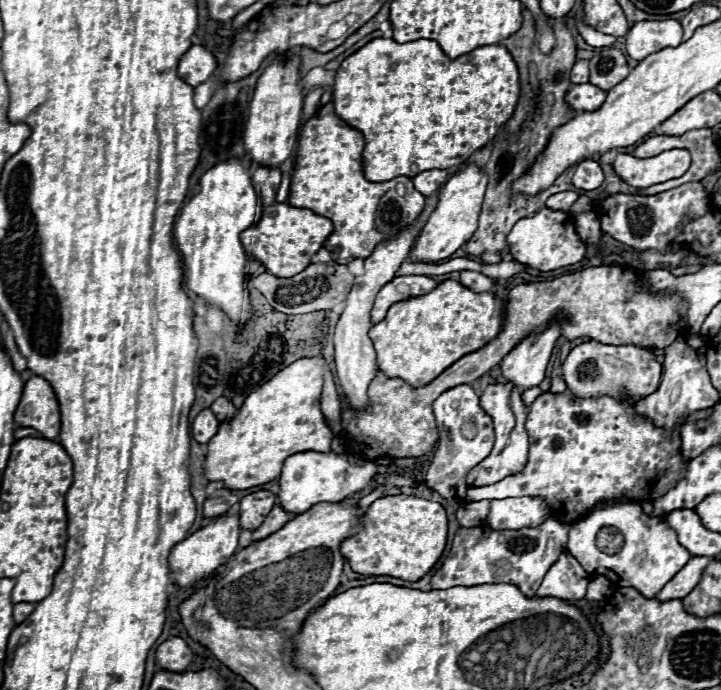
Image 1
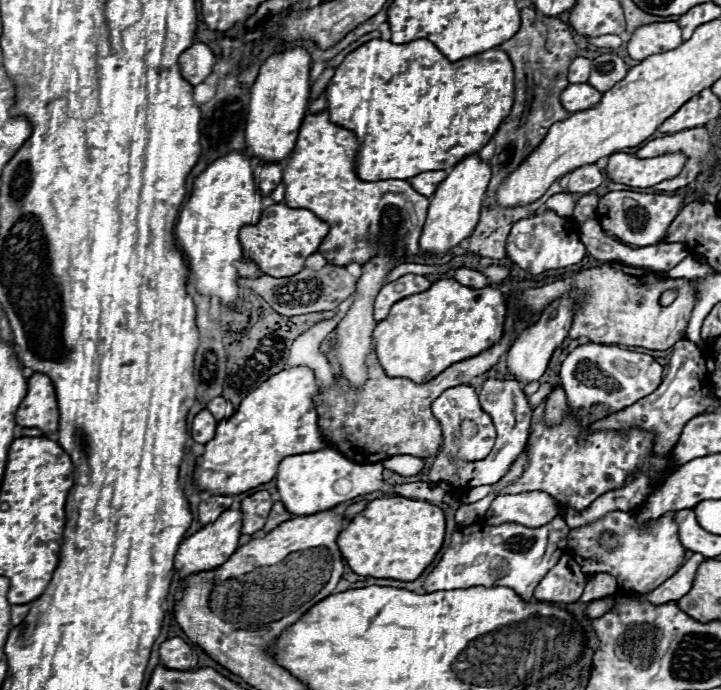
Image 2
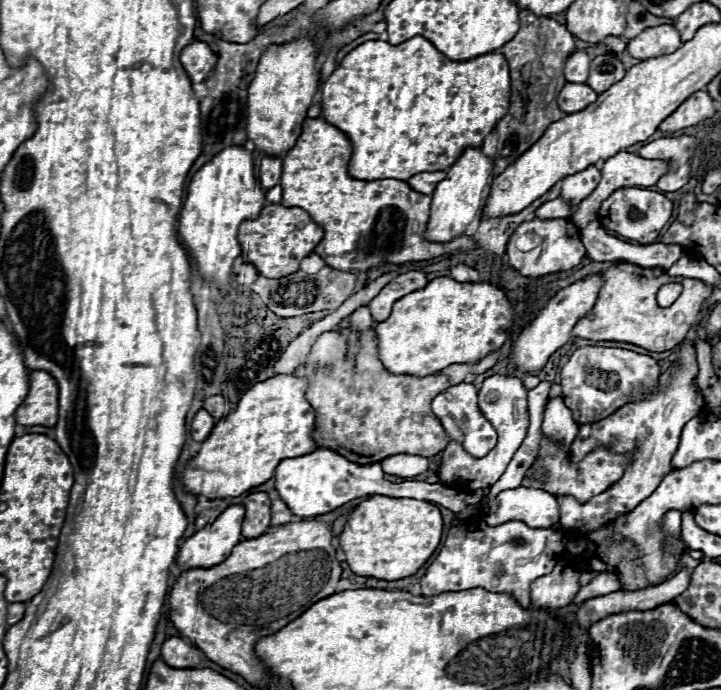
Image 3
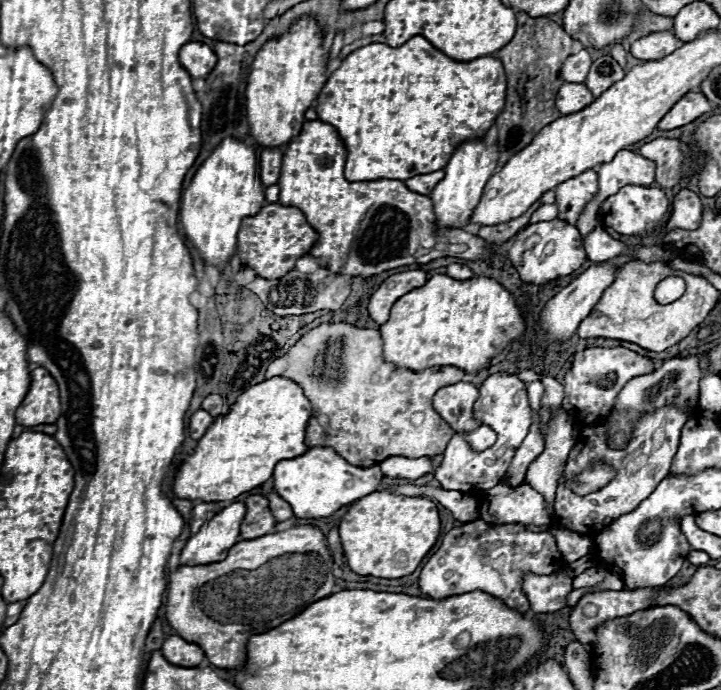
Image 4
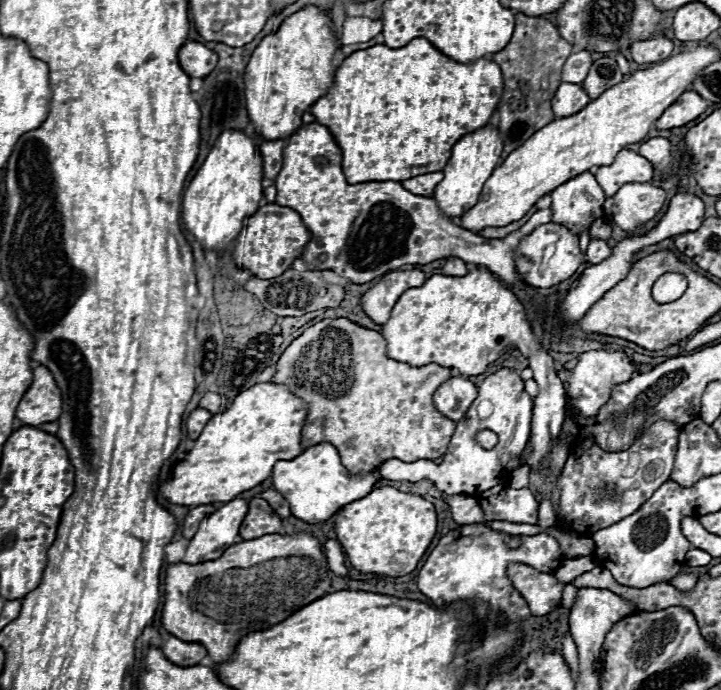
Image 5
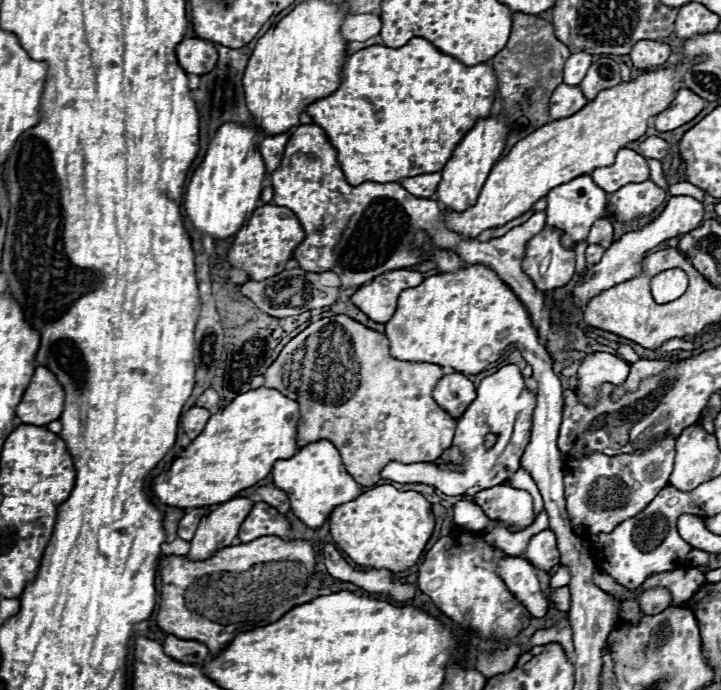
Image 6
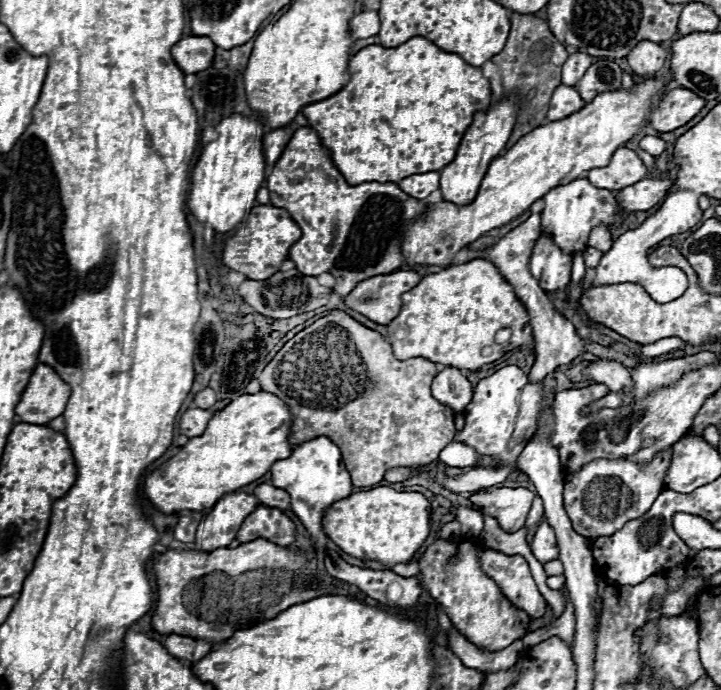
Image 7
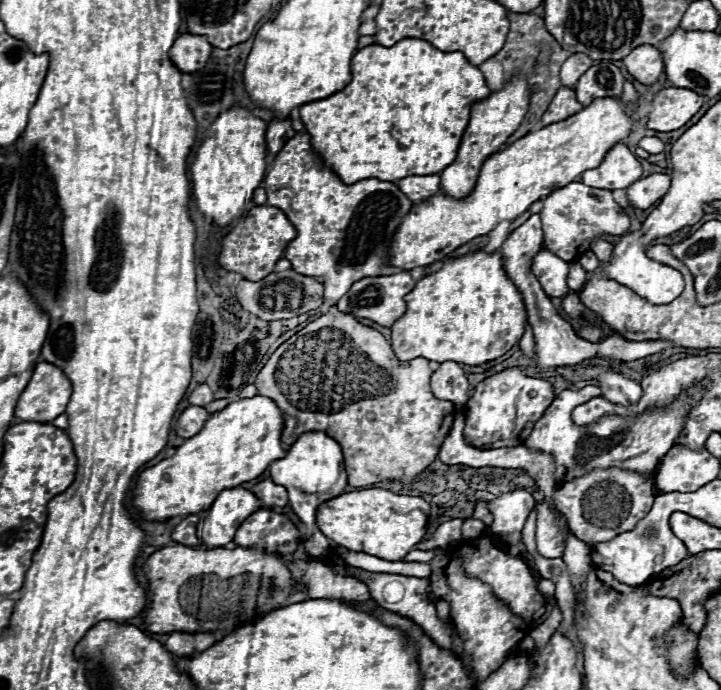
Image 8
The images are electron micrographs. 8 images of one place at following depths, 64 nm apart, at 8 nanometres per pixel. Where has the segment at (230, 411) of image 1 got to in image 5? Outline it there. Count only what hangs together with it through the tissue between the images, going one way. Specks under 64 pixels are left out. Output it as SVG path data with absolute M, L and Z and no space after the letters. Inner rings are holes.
M206 392L206 396L200 400L200 408L208 410L212 414L222 412L222 396L220 394L214 394L214 392Z

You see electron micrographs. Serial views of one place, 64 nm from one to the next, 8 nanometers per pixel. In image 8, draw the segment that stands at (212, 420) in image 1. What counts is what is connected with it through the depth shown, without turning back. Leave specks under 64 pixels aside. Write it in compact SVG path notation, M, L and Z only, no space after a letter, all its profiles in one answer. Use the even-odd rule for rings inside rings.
M188 406L176 422L176 434L182 438L192 438L194 434L198 434L204 428L208 418L210 418L210 412L206 412L204 408Z

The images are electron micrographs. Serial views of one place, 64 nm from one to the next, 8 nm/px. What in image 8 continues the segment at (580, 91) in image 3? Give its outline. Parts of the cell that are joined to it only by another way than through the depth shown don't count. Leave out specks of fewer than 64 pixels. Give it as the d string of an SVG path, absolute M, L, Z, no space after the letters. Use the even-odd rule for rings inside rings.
M560 88L554 96L554 100L550 102L546 114L542 116L542 126L548 126L548 124L554 124L554 122L560 122L560 120L566 120L570 118L570 114L576 114L578 110L582 110L584 106L576 100L576 92L572 88Z

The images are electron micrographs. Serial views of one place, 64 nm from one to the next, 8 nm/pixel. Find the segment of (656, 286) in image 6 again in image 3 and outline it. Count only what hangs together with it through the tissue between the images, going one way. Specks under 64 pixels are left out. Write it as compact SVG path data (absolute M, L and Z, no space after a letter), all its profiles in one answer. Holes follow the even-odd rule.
M668 284L668 286L662 286L662 290L658 292L658 304L662 308L668 308L682 292L682 286L680 284Z

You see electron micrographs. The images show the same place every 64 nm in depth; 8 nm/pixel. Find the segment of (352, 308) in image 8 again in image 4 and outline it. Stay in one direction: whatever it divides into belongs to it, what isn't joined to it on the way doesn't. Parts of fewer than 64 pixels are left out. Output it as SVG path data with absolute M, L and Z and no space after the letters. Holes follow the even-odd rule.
M410 270L410 272L400 272L382 282L382 286L372 294L368 300L368 314L374 322L382 324L388 320L392 304L408 294L414 288L420 288L426 284L426 274L422 270Z

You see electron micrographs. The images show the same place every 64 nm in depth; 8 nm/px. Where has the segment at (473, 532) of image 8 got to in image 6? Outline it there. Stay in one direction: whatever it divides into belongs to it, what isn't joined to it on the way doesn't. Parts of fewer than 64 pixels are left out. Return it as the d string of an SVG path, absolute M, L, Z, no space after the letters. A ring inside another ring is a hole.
M460 500L454 506L454 522L458 526L464 526L464 530L486 530L488 526L492 526L494 522L482 512L482 508L478 504L474 504L472 500Z

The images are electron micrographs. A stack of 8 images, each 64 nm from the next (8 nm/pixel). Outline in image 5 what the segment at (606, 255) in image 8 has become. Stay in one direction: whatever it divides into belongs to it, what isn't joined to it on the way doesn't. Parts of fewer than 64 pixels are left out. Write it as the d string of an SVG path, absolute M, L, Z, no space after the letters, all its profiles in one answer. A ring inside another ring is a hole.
M604 218L596 219L590 227L590 238L602 238L610 240L612 235L612 226Z

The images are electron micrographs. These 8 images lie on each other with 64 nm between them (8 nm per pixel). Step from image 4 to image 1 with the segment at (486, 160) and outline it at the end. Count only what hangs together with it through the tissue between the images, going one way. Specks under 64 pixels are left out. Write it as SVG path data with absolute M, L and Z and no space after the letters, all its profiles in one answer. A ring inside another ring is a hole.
M468 164L460 172L456 172L446 186L442 186L436 210L430 214L426 226L420 230L408 262L412 264L424 264L424 262L440 262L444 258L450 258L458 248L462 248L472 234L478 228L478 216L484 200L486 190L486 174L482 168Z

